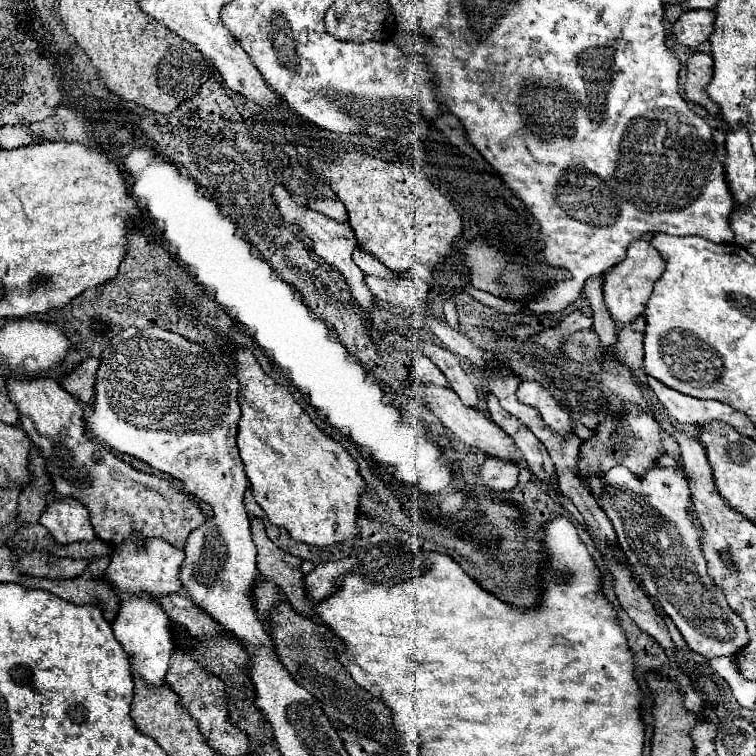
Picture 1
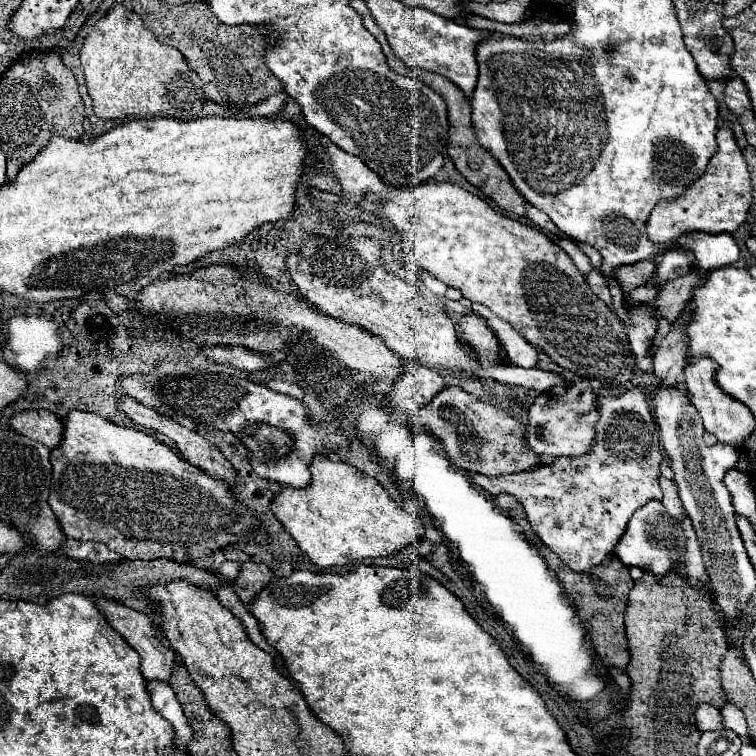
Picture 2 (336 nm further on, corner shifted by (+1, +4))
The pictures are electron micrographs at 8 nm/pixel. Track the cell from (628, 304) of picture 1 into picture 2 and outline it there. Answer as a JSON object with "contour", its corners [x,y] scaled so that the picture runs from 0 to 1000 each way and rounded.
{"contour":[[[955,164],[950,177],[950,201],[939,209],[939,220],[929,235],[923,235],[905,259],[889,265],[889,267],[873,267],[857,294],[854,294],[854,310],[857,317],[870,325],[889,325],[897,320],[897,315],[915,310],[915,307],[934,307],[934,310],[968,310],[984,291],[995,267],[992,257],[992,230],[987,212],[974,193],[968,169],[963,164]]]}

